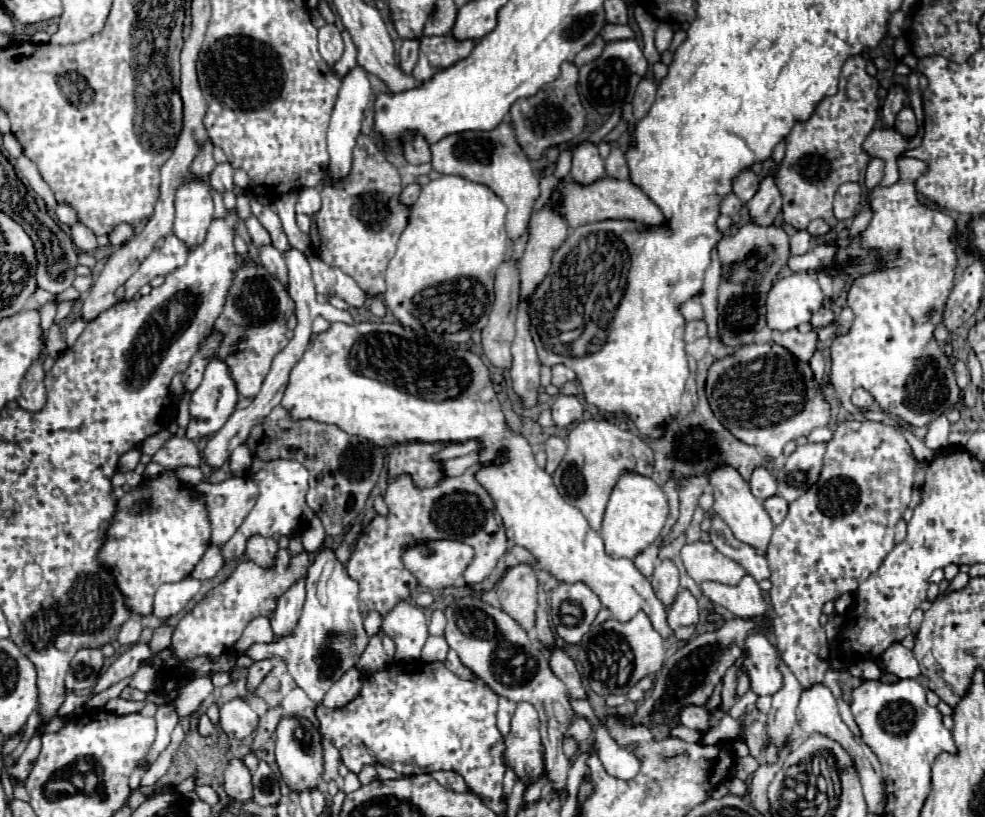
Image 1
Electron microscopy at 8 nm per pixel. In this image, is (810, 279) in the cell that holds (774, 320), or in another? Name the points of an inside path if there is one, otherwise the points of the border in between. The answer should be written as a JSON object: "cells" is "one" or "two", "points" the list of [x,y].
{"cells":"one","points":[[790,302]]}

